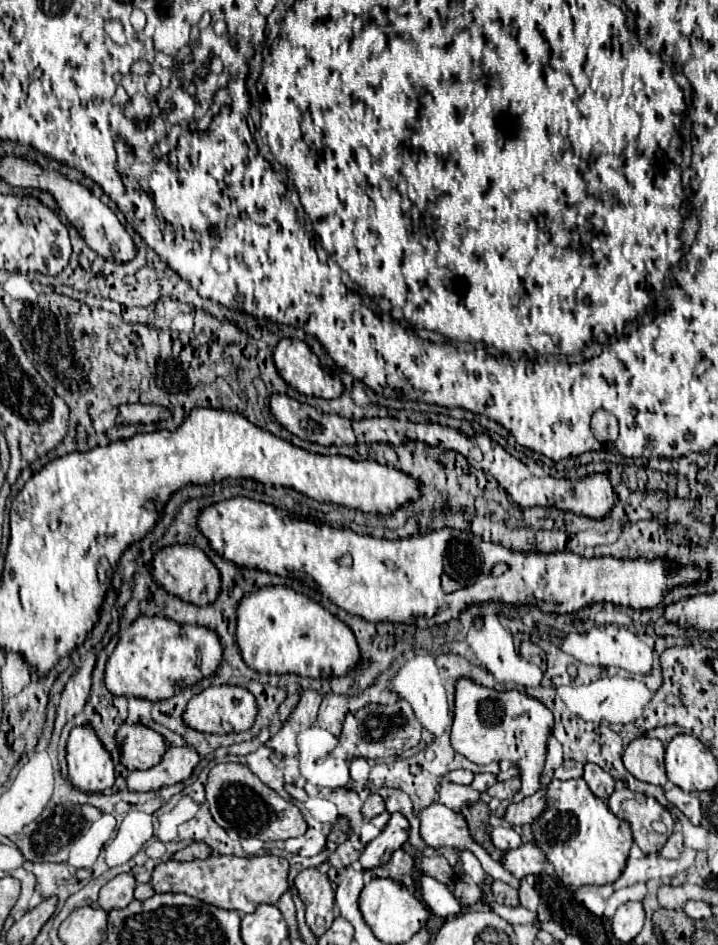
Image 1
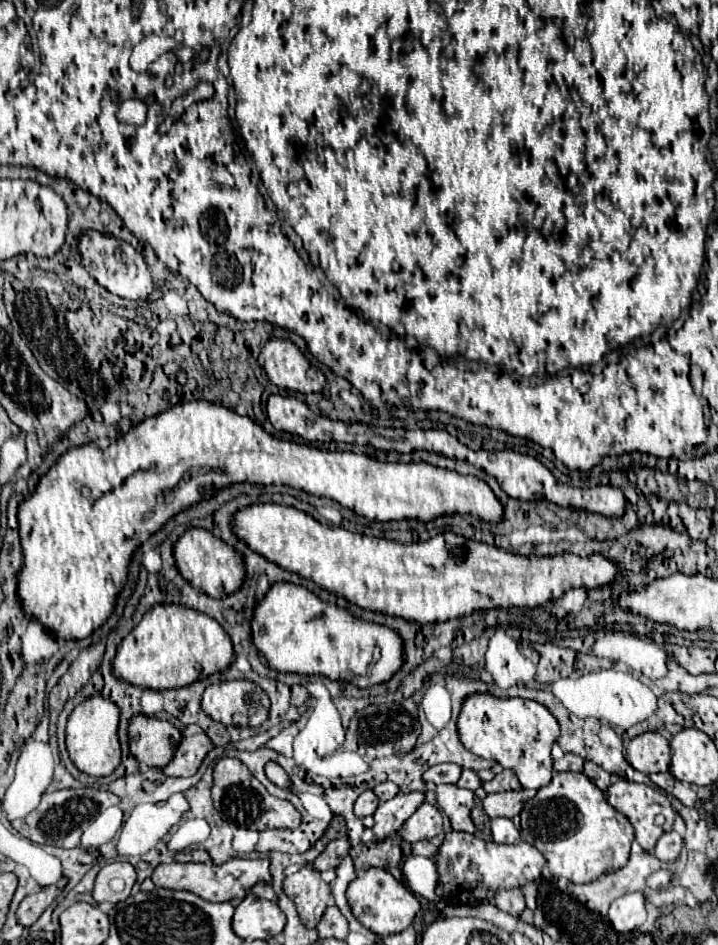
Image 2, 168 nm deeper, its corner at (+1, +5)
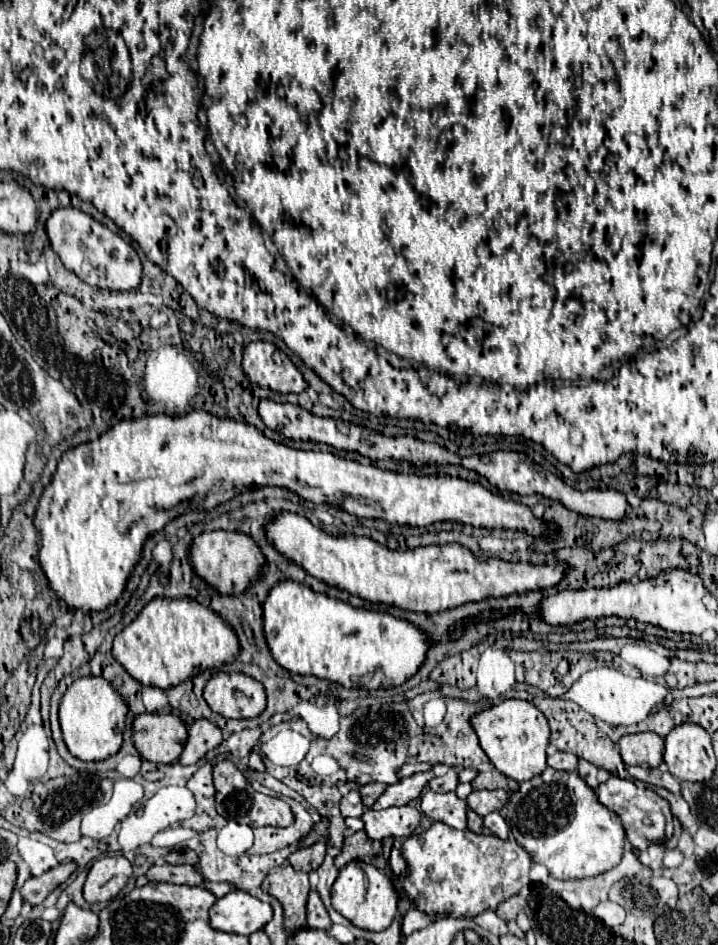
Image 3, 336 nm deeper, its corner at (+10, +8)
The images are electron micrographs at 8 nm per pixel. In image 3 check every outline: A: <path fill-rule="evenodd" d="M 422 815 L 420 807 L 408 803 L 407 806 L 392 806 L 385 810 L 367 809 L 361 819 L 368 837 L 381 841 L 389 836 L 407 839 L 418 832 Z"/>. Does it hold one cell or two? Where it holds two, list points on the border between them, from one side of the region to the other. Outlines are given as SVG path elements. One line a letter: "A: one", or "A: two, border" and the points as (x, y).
A: one

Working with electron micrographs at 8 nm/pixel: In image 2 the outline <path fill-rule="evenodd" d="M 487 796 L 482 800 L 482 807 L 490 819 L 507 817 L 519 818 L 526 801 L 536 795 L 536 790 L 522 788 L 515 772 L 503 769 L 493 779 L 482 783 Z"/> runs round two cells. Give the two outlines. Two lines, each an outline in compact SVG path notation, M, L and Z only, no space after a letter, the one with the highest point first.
M503 769L501 773L495 775L490 781L483 782L482 787L485 789L487 794L490 794L511 790L521 790L522 785L513 770Z
M521 788L487 794L482 800L482 807L490 819L507 817L511 820L519 818L526 801L536 795L536 790Z

